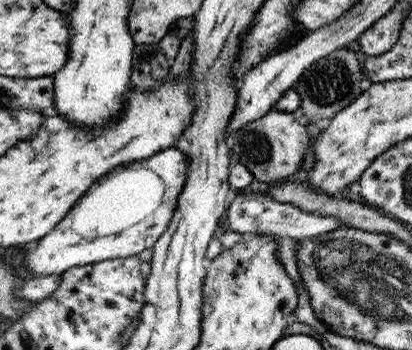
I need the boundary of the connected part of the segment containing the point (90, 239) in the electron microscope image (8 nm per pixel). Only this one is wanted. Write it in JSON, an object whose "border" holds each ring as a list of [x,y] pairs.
{"border":[[[176,146],[161,150],[160,153],[114,168],[112,174],[100,176],[64,215],[64,218],[48,234],[37,240],[36,248],[30,249],[24,258],[24,268],[34,277],[51,274],[60,275],[67,268],[92,264],[114,257],[137,255],[141,250],[150,249],[155,240],[166,230],[172,218],[175,202],[187,177],[187,162]]]}

